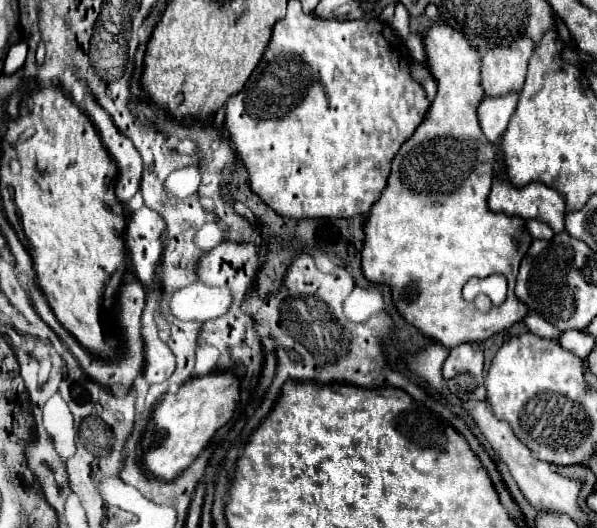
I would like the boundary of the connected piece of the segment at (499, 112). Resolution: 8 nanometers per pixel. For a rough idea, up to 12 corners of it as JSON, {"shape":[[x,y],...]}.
{"shape":[[517,94],[481,100],[477,108],[487,140],[499,142]]}

